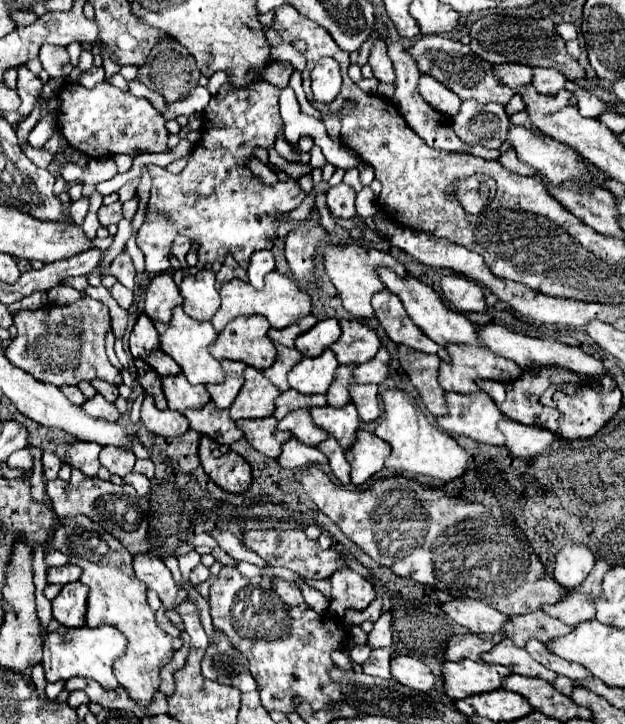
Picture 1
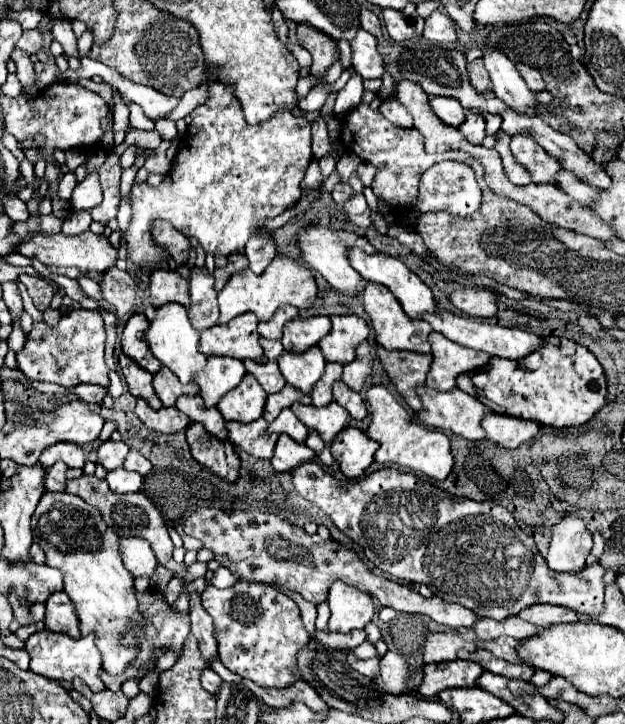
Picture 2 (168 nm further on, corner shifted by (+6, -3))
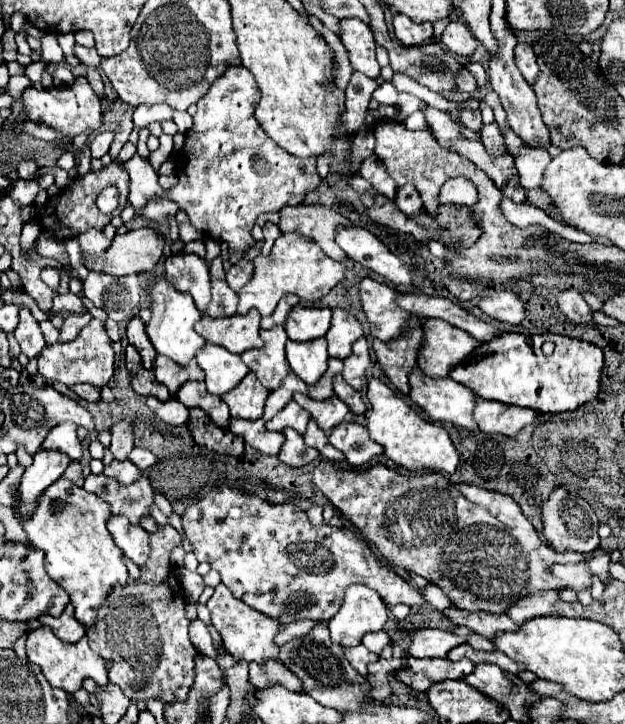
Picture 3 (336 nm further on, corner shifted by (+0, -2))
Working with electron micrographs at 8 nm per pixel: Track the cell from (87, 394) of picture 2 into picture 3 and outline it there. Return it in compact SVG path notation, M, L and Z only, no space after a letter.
M74 384L70 386L70 390L74 394L78 394L80 398L88 400L88 402L98 402L100 400L100 390L96 386L86 386L86 384Z

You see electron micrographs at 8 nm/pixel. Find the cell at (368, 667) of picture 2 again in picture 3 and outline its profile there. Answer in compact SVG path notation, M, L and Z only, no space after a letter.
M354 646L354 648L344 648L344 654L346 654L346 658L348 658L348 662L352 664L352 668L358 672L358 674L362 674L362 676L366 676L366 666L368 666L368 662L374 662L374 660L378 660L378 656L376 654L372 654L366 646Z

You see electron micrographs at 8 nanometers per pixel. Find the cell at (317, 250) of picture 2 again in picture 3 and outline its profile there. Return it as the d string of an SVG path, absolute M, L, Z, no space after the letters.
M298 204L298 206L284 206L280 210L280 230L282 232L300 232L302 236L312 238L330 258L344 260L346 254L336 246L334 232L338 224L350 224L342 214L334 212L332 208L320 204Z

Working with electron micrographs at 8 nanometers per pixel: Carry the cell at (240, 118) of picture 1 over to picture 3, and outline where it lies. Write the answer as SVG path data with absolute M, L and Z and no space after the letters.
M232 66L210 86L210 90L196 104L198 112L194 114L194 124L186 132L186 142L180 154L176 154L174 172L178 174L180 182L172 190L160 188L158 174L152 170L148 160L142 158L140 154L134 154L128 162L124 162L124 168L130 178L128 200L134 204L136 212L140 212L144 202L154 196L166 196L174 200L182 210L186 210L190 222L200 232L228 244L232 264L236 264L244 256L244 252L254 246L254 238L250 232L258 214L278 212L284 204L302 204L306 194L320 184L320 176L316 174L316 158L292 156L262 130L258 120L254 118L254 104L258 104L258 98L260 92L254 82L254 76L244 66Z

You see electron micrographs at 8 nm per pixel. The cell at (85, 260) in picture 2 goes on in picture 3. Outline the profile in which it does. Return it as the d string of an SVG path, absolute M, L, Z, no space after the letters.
M154 228L130 230L124 236L116 236L106 254L86 260L86 268L108 272L114 276L150 272L158 264L164 252L164 236Z

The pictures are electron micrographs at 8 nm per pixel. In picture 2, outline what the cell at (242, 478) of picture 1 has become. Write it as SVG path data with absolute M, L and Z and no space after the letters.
M190 423L186 429L186 439L192 451L192 457L210 469L214 475L226 483L234 483L240 471L240 459L230 441L220 441L214 435L208 435L200 423Z

